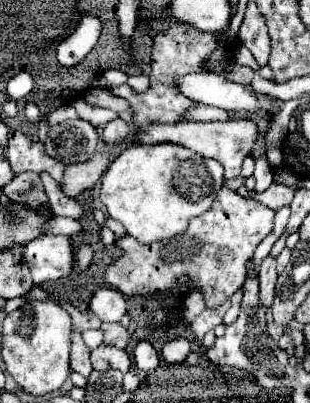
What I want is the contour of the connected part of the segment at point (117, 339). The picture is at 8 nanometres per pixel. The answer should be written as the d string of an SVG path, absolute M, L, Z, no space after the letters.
M102 324L100 326L102 334L104 334L104 342L106 346L116 346L116 348L126 348L128 344L128 334L126 328L122 324Z

